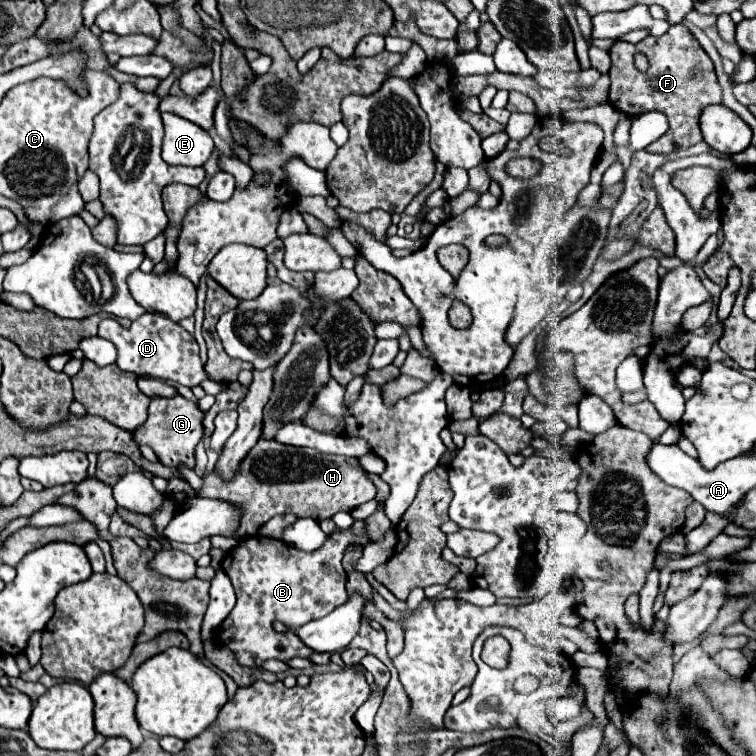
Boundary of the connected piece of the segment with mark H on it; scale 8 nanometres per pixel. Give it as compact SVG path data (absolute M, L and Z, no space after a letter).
M260 440L242 462L232 482L222 482L214 472L204 478L200 492L206 498L220 498L242 508L236 538L250 538L266 520L292 512L296 518L312 518L316 522L332 518L340 511L352 512L360 504L374 500L376 486L356 458L330 456L312 448L294 448L276 440Z

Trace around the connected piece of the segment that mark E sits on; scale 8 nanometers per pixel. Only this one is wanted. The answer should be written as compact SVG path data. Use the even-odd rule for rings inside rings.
M162 114L162 158L170 166L204 166L214 152L214 142L200 126L172 114Z

